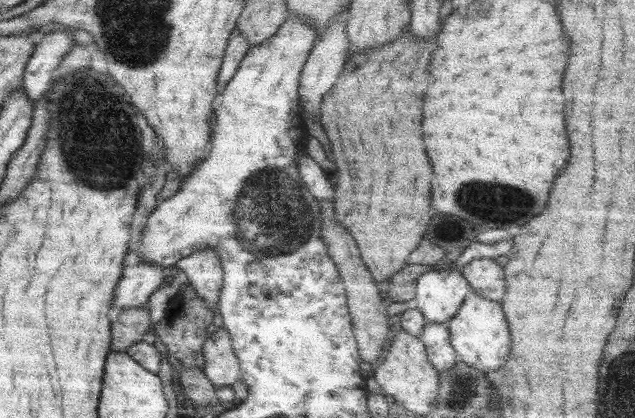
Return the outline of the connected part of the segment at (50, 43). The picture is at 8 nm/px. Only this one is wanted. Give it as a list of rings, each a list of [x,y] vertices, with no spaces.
[[[52,28],[44,36],[44,40],[36,46],[30,62],[24,68],[24,78],[20,84],[28,102],[36,104],[38,100],[44,98],[46,90],[52,86],[54,72],[62,56],[70,50],[72,44],[74,44],[72,36],[64,32],[64,28]]]

